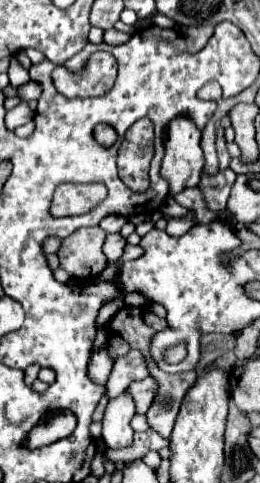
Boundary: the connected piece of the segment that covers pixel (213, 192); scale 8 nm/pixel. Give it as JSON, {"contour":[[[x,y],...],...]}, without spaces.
{"contour":[[[226,168],[224,171],[219,170],[216,175],[210,177],[205,173],[201,174],[198,186],[210,210],[215,213],[226,210],[229,190],[231,190],[233,182],[235,182],[235,172],[230,168]]]}

